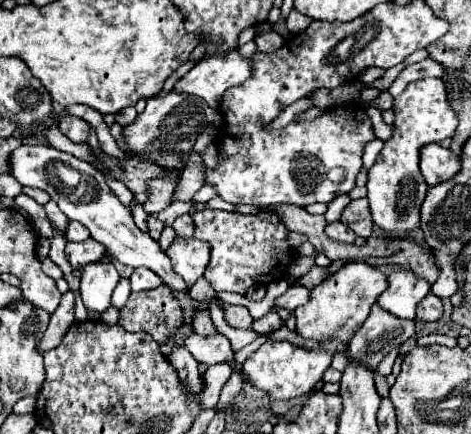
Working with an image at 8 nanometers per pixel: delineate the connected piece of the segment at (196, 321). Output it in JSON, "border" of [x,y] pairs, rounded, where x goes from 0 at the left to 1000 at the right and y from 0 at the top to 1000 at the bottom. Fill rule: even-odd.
{"border":[[[412,717],[412,726],[408,726],[408,763],[420,767],[425,776],[463,772],[463,758],[454,753],[454,744],[446,735],[446,717]]]}

